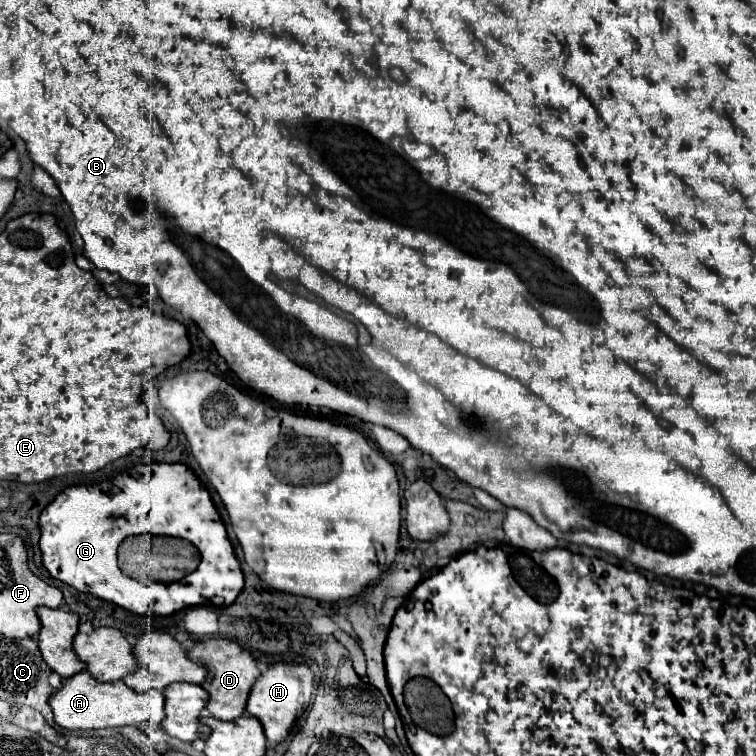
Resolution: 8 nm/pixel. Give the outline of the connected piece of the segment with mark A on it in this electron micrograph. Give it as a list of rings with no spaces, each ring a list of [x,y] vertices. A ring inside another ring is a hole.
[[[86,670],[64,680],[62,690],[58,690],[50,698],[50,704],[52,704],[56,724],[66,730],[102,730],[102,728],[120,728],[120,726],[140,728],[144,724],[162,728],[162,720],[164,720],[164,694],[162,692],[148,690],[140,694],[128,688],[124,682],[102,684]]]

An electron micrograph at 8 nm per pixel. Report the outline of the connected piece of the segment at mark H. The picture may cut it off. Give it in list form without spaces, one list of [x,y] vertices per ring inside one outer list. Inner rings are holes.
[[[274,664],[268,670],[264,670],[258,682],[252,686],[246,714],[260,720],[264,734],[270,742],[280,742],[294,728],[296,720],[300,718],[300,712],[304,712],[302,706],[310,704],[312,684],[314,684],[314,674],[306,664]]]

